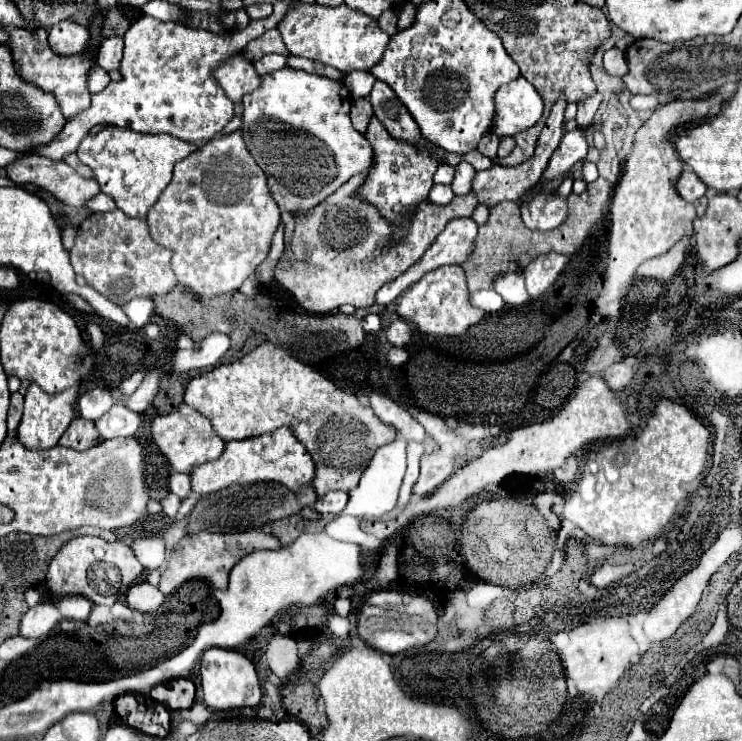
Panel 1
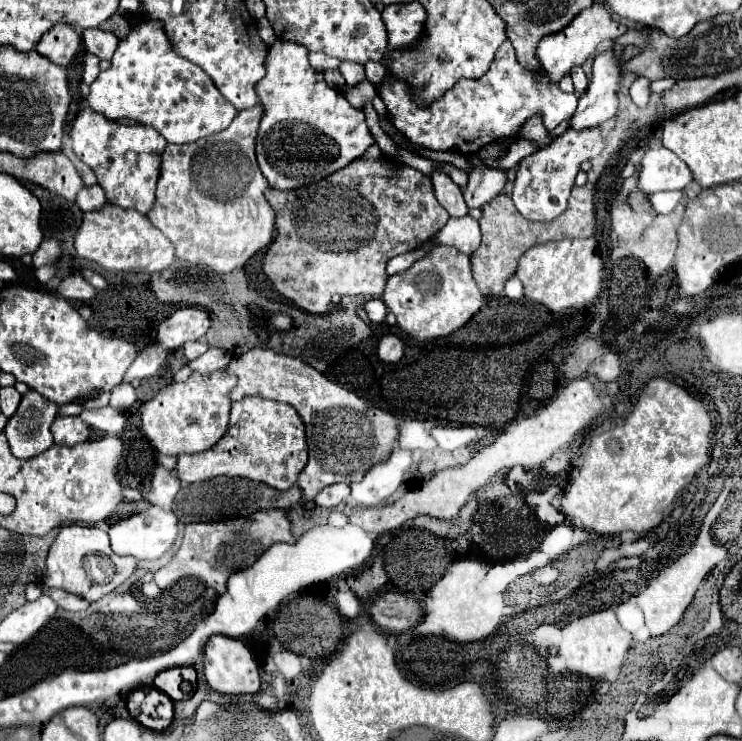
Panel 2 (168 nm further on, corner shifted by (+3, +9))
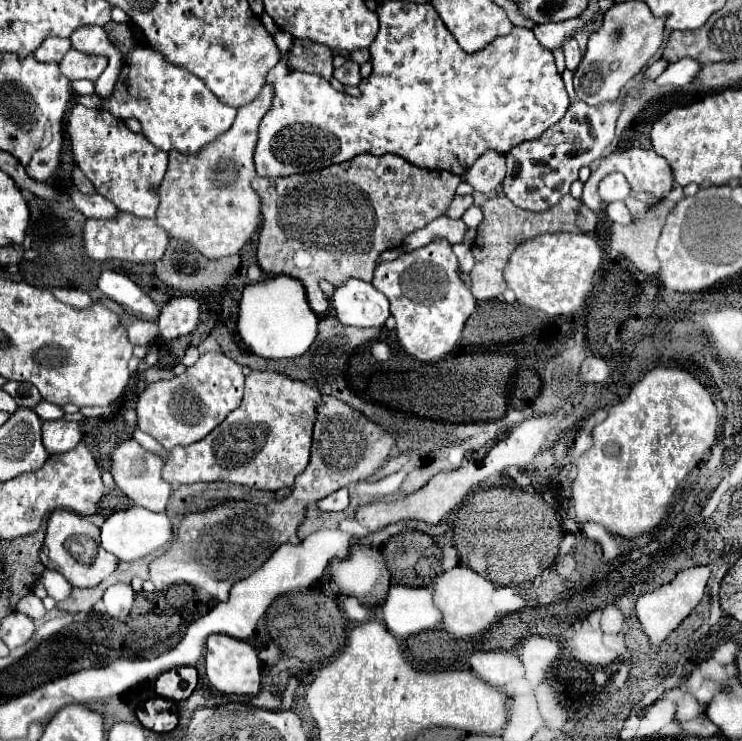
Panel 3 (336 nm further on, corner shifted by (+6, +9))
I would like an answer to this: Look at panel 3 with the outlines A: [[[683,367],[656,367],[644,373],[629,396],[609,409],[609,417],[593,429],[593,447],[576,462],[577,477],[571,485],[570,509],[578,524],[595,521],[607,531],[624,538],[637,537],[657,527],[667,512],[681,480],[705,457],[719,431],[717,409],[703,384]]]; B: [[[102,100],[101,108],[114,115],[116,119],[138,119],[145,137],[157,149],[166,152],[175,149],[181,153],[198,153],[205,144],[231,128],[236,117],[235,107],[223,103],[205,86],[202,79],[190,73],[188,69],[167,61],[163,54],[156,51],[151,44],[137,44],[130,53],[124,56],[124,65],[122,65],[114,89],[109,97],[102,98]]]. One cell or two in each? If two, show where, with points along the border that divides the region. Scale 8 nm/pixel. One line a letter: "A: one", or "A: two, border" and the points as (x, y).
A: one
B: one

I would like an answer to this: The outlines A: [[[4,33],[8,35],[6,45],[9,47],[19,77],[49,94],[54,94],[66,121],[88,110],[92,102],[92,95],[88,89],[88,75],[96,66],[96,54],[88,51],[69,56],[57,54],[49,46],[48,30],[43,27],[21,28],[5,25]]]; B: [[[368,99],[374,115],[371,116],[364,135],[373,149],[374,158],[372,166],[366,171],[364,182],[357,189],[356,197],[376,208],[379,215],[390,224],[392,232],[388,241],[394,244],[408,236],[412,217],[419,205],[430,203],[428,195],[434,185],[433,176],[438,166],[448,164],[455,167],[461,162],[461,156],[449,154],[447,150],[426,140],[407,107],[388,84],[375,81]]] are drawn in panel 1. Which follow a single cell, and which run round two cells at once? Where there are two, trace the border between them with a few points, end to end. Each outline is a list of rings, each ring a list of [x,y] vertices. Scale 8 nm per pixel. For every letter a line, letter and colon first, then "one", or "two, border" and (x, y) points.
A: one
B: two, border (374, 115), (394, 139), (417, 145), (440, 163)

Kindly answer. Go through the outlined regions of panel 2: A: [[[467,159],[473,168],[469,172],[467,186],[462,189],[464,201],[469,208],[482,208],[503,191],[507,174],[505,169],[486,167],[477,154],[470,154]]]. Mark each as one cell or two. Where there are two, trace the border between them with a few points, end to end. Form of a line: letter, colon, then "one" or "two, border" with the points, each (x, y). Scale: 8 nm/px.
A: one

